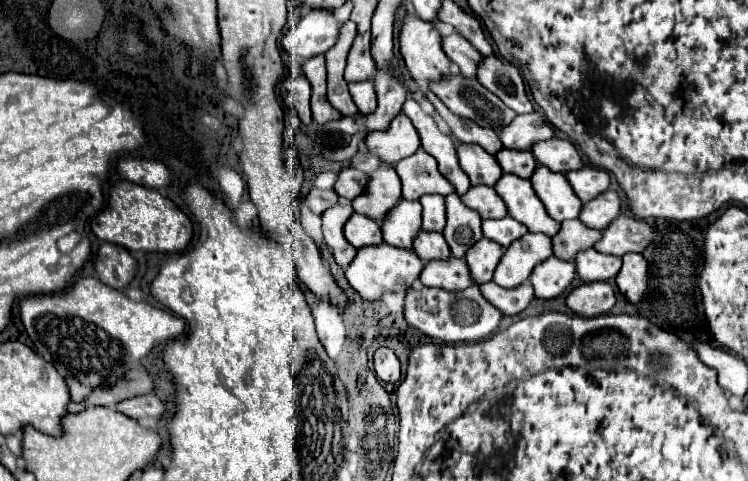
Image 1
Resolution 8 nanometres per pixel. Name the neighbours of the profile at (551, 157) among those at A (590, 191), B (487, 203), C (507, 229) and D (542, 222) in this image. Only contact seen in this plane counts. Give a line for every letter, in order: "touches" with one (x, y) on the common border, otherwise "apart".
A: touches (574, 169)
B: apart
C: apart
D: apart

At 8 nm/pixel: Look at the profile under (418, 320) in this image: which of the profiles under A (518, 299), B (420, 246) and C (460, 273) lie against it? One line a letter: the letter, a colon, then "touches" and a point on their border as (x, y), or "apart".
A: touches (488, 301)
B: apart
C: touches (447, 289)

